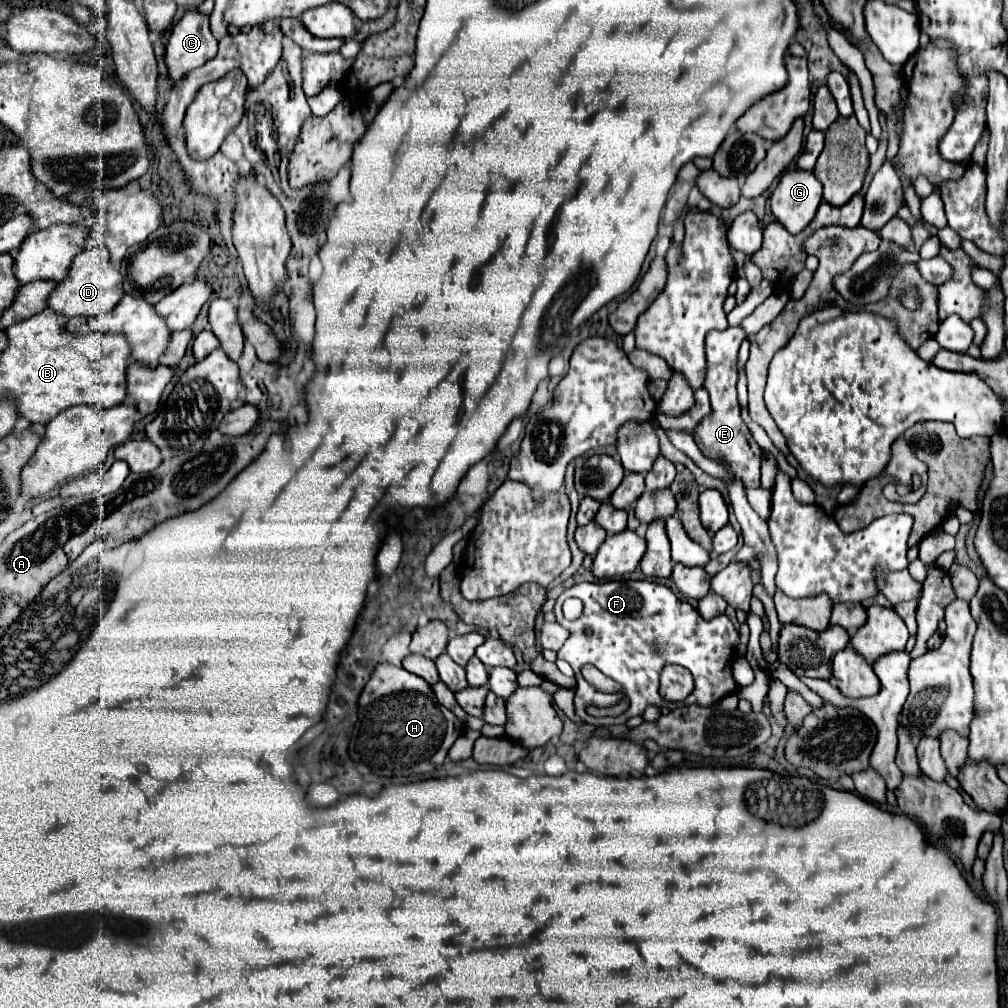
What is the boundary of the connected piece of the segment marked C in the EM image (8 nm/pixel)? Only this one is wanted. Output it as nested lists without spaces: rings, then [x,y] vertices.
[[[198,9],[186,11],[174,25],[166,45],[170,81],[180,81],[188,71],[204,65],[218,53],[218,41],[210,31],[210,17]]]

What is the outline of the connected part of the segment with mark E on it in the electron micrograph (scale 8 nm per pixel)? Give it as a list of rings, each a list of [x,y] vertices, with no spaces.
[[[728,327],[726,331],[712,331],[706,337],[706,361],[708,373],[704,387],[710,393],[712,415],[706,417],[696,429],[696,443],[702,453],[710,459],[722,457],[730,469],[744,481],[746,487],[760,487],[760,463],[762,449],[754,441],[750,429],[740,417],[740,403],[736,395],[736,379],[738,379],[738,349],[744,339],[744,331],[740,327]]]

